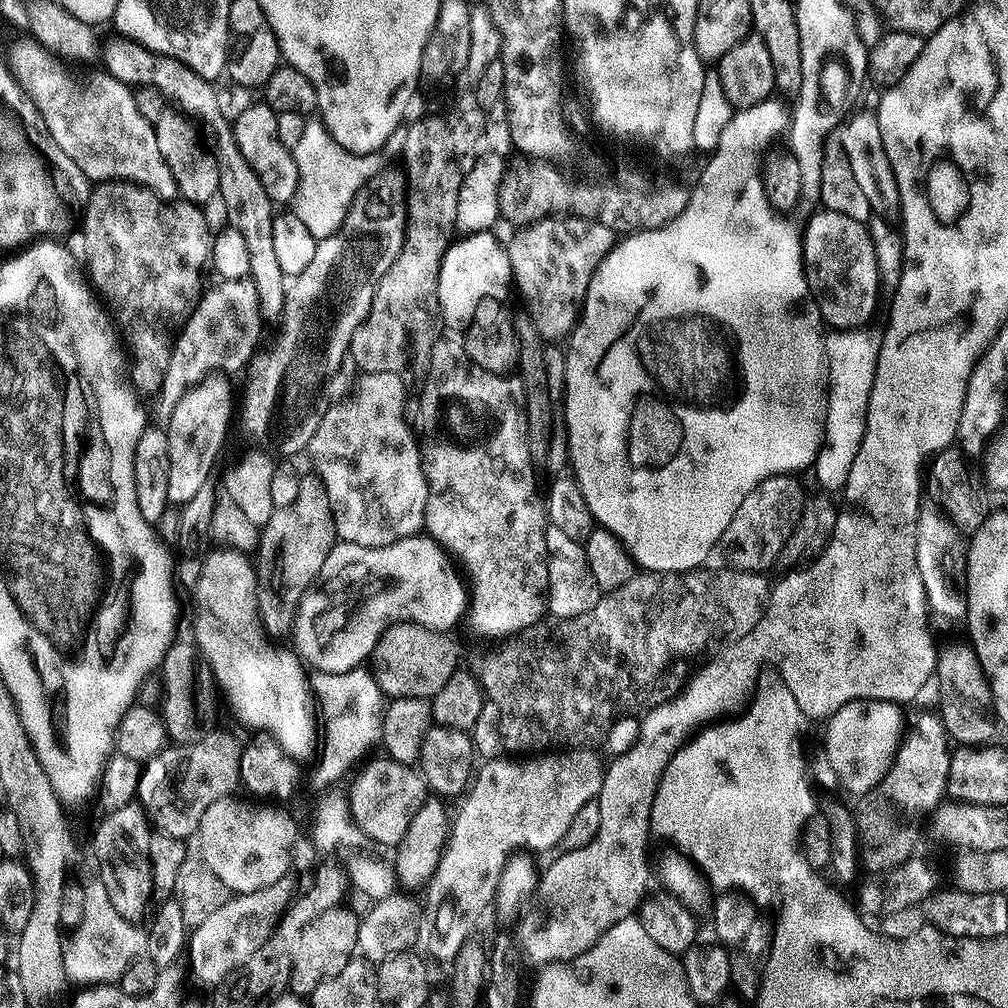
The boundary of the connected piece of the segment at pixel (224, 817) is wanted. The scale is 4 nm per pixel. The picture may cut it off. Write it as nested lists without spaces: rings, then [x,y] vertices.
[[[229,794],[218,798],[214,803],[208,807],[206,814],[200,816],[200,821],[194,825],[194,836],[196,832],[196,844],[200,847],[198,852],[199,859],[204,861],[206,866],[210,866],[210,870],[219,878],[226,887],[228,887],[229,893],[239,894],[252,891],[258,891],[260,888],[268,887],[274,882],[278,882],[282,877],[289,875],[290,869],[288,867],[292,864],[292,847],[296,844],[296,824],[292,821],[292,816],[288,812],[283,812],[283,807],[277,806],[272,802],[253,802],[251,799],[243,798],[239,800],[236,794]]]

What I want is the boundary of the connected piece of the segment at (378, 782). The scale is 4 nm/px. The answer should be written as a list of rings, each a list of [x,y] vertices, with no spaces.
[[[387,758],[371,760],[369,759],[360,768],[365,767],[357,774],[352,789],[346,792],[348,808],[352,812],[352,820],[367,834],[369,841],[376,843],[377,840],[380,844],[395,846],[399,844],[401,838],[406,834],[406,826],[410,826],[410,818],[414,818],[414,814],[424,805],[425,799],[430,792],[430,785],[415,767]]]

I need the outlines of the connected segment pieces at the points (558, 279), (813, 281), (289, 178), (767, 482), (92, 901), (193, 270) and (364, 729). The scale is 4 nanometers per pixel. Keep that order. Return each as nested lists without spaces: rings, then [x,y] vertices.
[[[553,216],[536,224],[525,224],[517,232],[520,233],[512,241],[507,241],[506,247],[512,263],[511,275],[514,277],[515,291],[517,288],[524,299],[523,311],[527,312],[542,341],[563,341],[572,335],[572,329],[580,319],[580,310],[584,307],[586,290],[594,270],[598,270],[606,254],[610,254],[610,250],[618,243],[617,233],[612,232],[610,226],[602,226],[577,216]]]
[[[827,210],[813,211],[808,217],[810,217],[808,225],[803,225],[802,228],[802,271],[808,280],[808,290],[814,301],[815,311],[821,321],[832,330],[865,327],[869,323],[868,319],[875,314],[876,299],[879,298],[880,292],[882,293],[880,271],[874,254],[874,242],[868,232],[868,224]]]
[[[263,102],[252,104],[249,108],[244,108],[237,114],[236,120],[231,121],[232,137],[242,150],[242,158],[250,162],[254,174],[262,182],[268,197],[277,205],[284,204],[293,199],[296,189],[300,183],[300,173],[296,171],[296,158],[290,149],[278,138],[278,124],[276,122],[277,113]]]
[[[792,474],[787,476],[771,476],[762,481],[758,486],[754,486],[754,490],[750,490],[750,494],[746,494],[746,498],[742,498],[742,506],[738,506],[738,510],[734,510],[734,518],[730,518],[726,530],[720,535],[718,541],[719,551],[724,551],[725,558],[732,563],[729,565],[735,571],[764,574],[769,571],[767,568],[771,564],[775,565],[779,561],[782,546],[786,546],[786,538],[790,538],[794,526],[800,521],[800,511],[804,509],[806,503],[804,488],[796,480],[799,479]]]
[[[88,853],[83,860],[79,870],[78,884],[82,888],[83,896],[83,918],[77,927],[73,929],[72,944],[70,940],[70,949],[64,954],[65,975],[72,983],[78,982],[80,986],[99,986],[101,984],[119,983],[125,973],[129,970],[131,964],[142,958],[148,951],[147,933],[139,928],[133,921],[130,921],[115,909],[114,904],[110,901],[110,896],[106,894],[106,888],[102,885],[99,871],[97,870],[98,862],[95,853]]]
[[[105,180],[97,183],[95,187],[91,189],[91,195],[86,201],[86,207],[88,207],[88,209],[84,212],[85,261],[83,260],[83,263],[86,265],[86,275],[93,289],[98,293],[99,299],[106,305],[107,311],[110,313],[122,337],[123,343],[130,353],[132,387],[140,394],[145,394],[144,392],[152,392],[152,394],[159,393],[160,388],[163,386],[163,378],[170,364],[172,347],[174,341],[177,339],[178,329],[181,327],[185,317],[193,311],[194,305],[201,295],[202,285],[200,286],[200,275],[204,272],[204,263],[206,266],[210,260],[210,232],[208,236],[207,218],[200,213],[203,211],[201,211],[197,205],[187,202],[179,203],[180,204],[176,204],[162,200],[155,192],[151,192],[149,188],[143,188],[140,184],[134,184],[131,180]]]
[[[355,668],[348,672],[315,671],[310,678],[310,687],[313,695],[316,697],[316,704],[321,720],[320,749],[314,762],[316,766],[312,772],[312,784],[318,789],[318,792],[324,792],[335,787],[335,783],[354,763],[358,761],[358,763],[361,763],[370,754],[368,753],[370,750],[379,747],[381,718],[384,716],[386,696],[373,678],[371,671],[366,668]]]

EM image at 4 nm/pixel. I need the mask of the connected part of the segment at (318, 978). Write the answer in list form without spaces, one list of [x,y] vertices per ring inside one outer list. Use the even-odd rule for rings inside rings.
[[[341,906],[328,908],[315,916],[308,925],[295,937],[292,953],[291,991],[306,998],[306,990],[314,991],[326,978],[338,974],[346,962],[353,959],[357,951],[356,939],[360,929],[361,917],[351,907]]]

